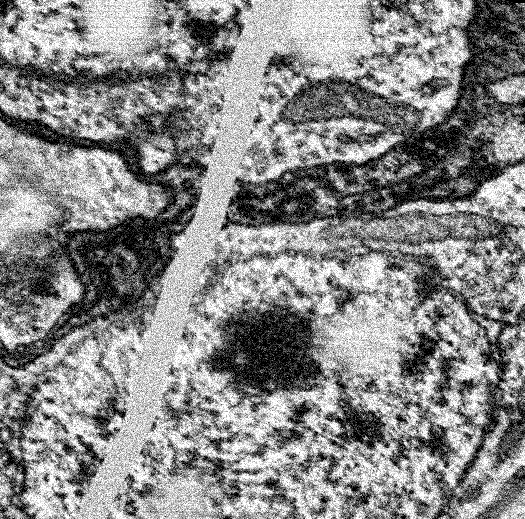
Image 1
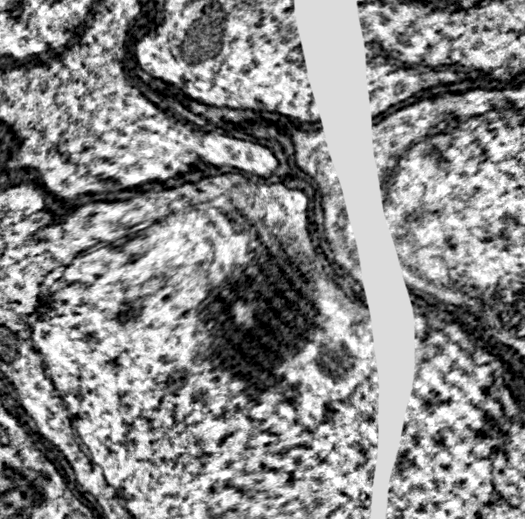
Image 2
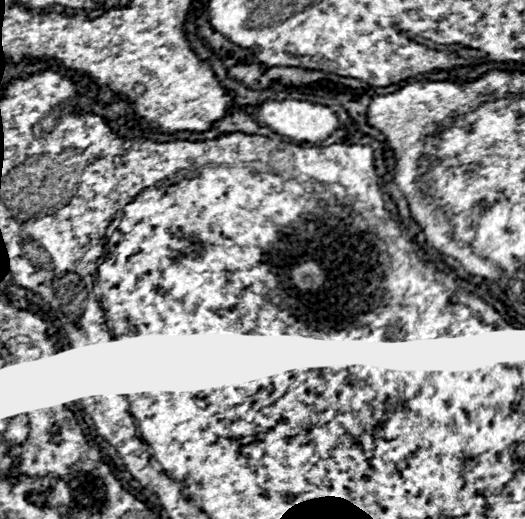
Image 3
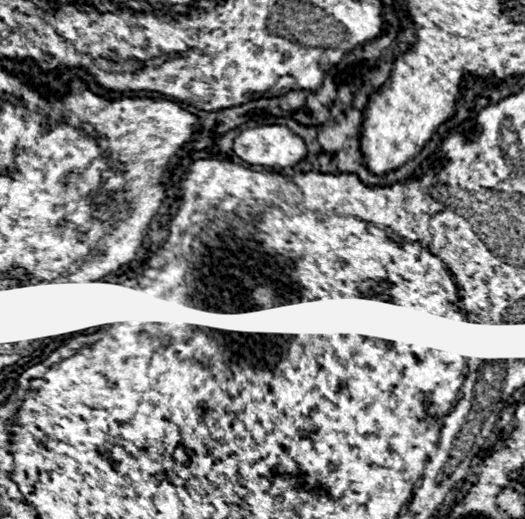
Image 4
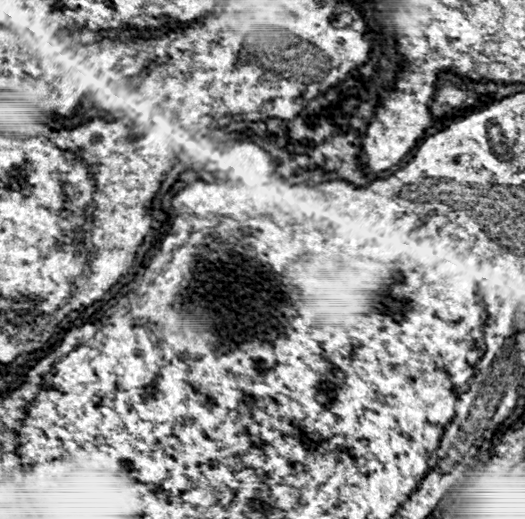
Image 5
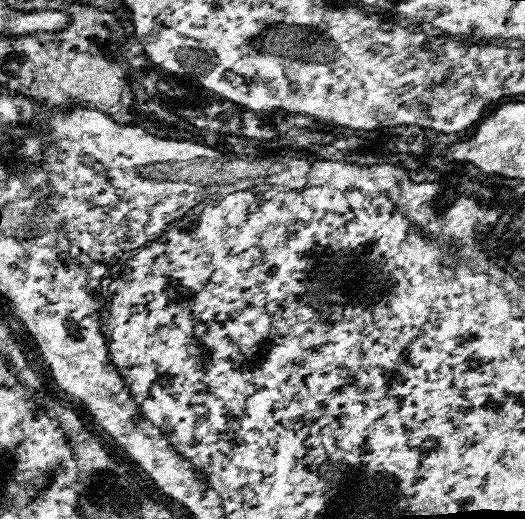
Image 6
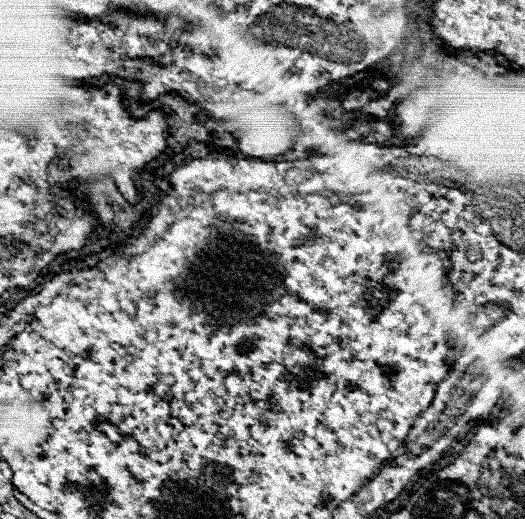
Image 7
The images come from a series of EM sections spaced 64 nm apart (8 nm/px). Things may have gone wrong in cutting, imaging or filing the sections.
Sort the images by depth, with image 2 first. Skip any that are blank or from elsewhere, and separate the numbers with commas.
2, 3, 4, 5, 7, 1, 6

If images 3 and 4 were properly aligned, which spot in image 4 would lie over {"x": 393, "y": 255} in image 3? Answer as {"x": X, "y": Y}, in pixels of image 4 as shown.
{"x": 179, "y": 270}

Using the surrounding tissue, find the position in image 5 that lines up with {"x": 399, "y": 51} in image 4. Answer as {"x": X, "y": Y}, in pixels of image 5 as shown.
{"x": 373, "y": 75}

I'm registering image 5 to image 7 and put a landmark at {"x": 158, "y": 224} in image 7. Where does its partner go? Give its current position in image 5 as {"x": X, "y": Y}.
{"x": 156, "y": 253}

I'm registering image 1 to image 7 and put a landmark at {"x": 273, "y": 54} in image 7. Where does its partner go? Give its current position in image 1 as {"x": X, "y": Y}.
{"x": 321, "y": 121}

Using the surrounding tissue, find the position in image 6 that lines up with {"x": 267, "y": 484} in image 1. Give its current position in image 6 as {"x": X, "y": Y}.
{"x": 349, "y": 416}

